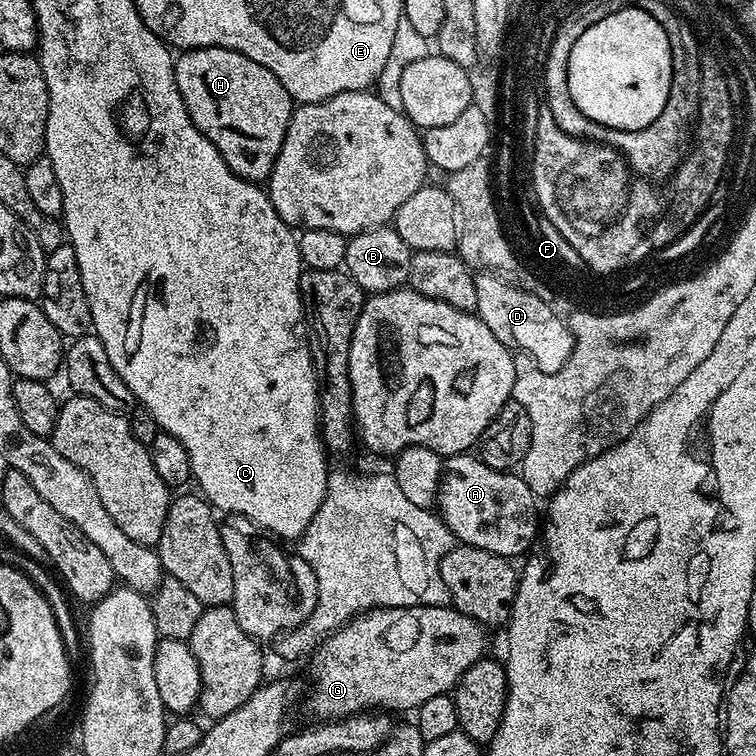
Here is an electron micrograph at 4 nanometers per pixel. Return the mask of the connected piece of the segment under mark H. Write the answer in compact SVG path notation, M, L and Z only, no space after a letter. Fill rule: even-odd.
M190 48L175 57L176 85L182 102L198 130L222 154L226 166L243 180L267 181L282 150L294 101L266 70L246 54L225 48Z

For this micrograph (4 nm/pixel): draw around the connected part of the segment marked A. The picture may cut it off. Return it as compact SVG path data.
M470 454L447 457L443 476L440 477L438 506L446 506L448 517L446 512L438 512L438 516L447 528L452 522L454 530L458 526L456 522L462 522L459 543L490 550L499 556L523 557L538 540L536 504L538 498L523 475L499 472Z

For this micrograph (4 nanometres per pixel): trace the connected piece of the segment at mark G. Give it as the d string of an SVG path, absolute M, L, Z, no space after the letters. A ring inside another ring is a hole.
M419 604L409 608L370 608L359 616L353 616L310 653L312 697L308 704L316 715L313 717L320 722L331 722L369 710L404 712L407 708L420 708L422 702L438 694L451 693L462 674L466 674L474 662L485 659L488 640L484 632L485 625L462 615L451 606Z

